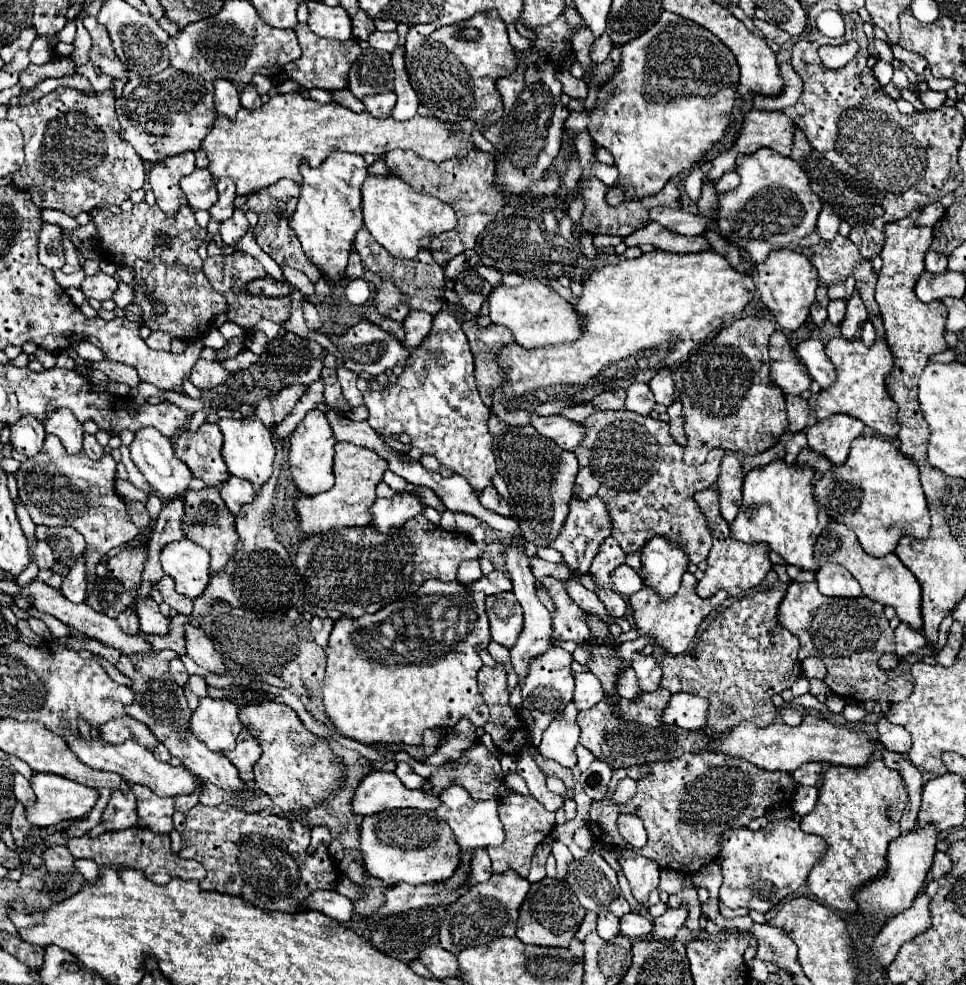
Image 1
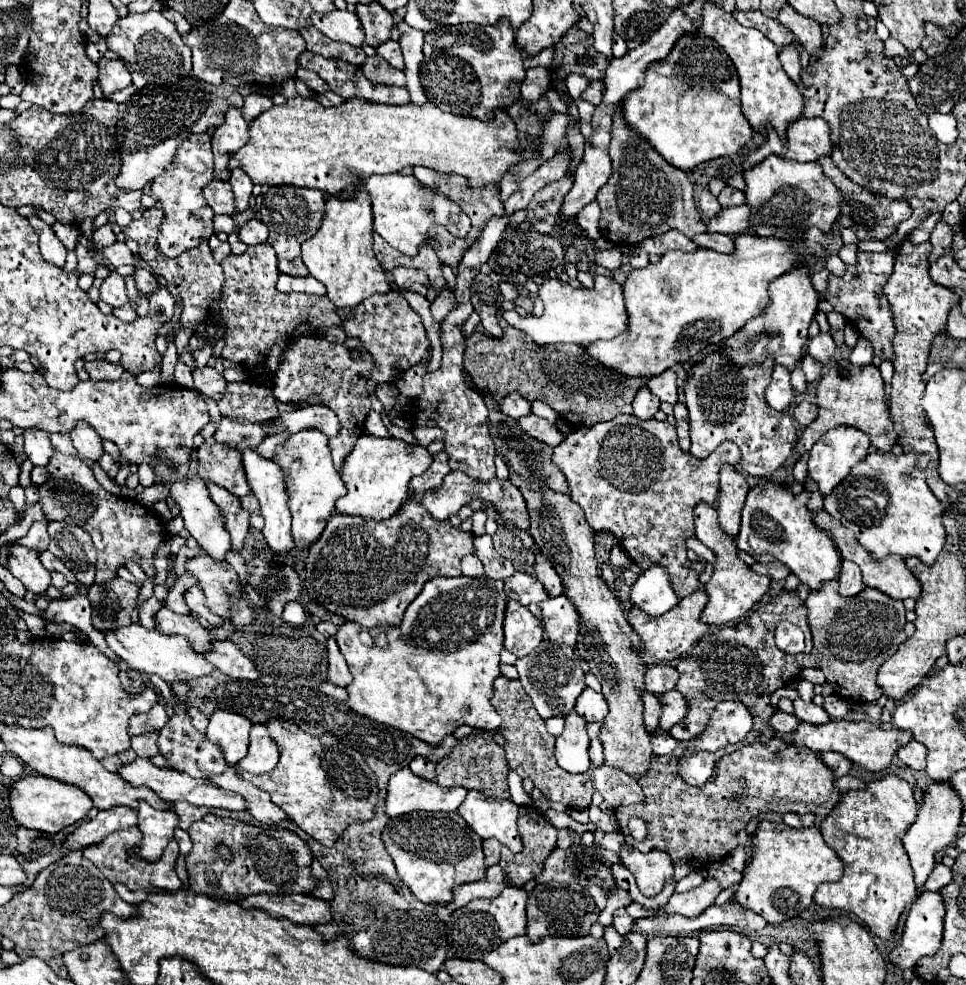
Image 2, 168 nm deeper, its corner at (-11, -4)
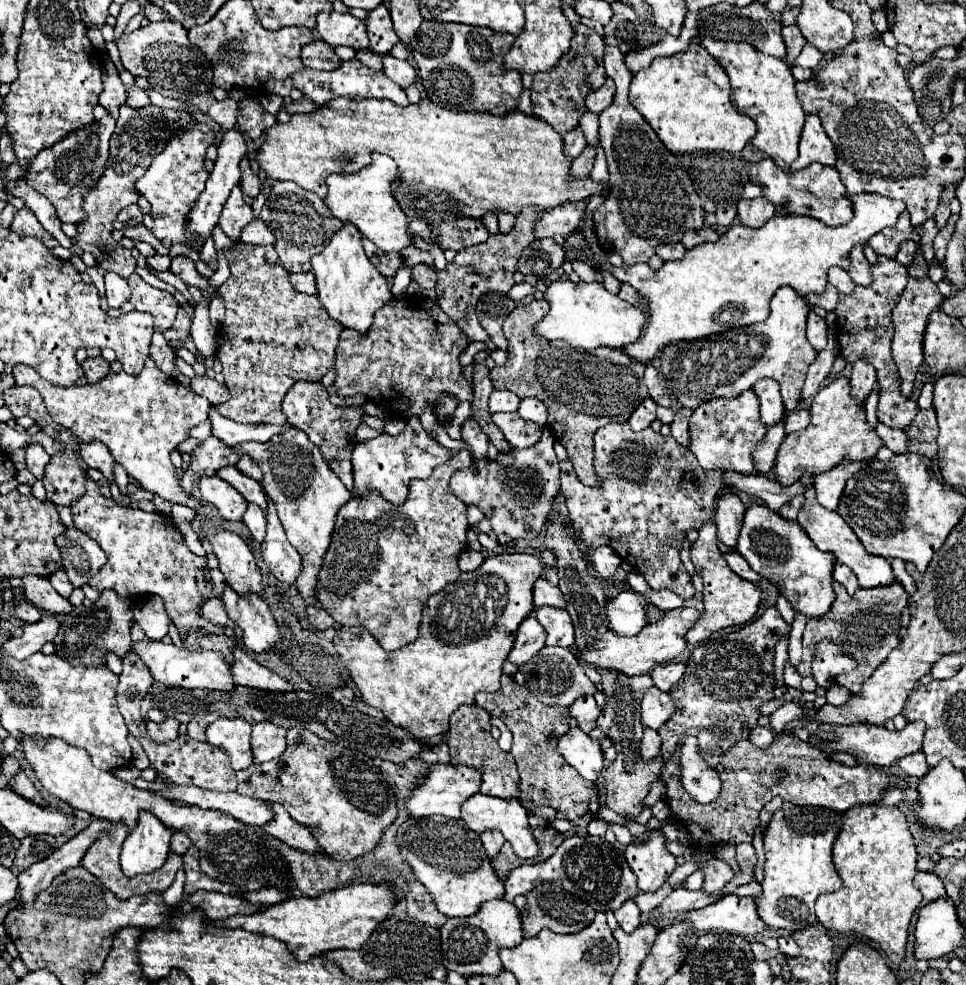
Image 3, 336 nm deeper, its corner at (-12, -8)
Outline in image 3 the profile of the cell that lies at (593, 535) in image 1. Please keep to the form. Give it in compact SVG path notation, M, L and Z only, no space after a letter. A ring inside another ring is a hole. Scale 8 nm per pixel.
M541 607L535 611L535 617L547 631L547 645L573 647L573 623L565 609Z

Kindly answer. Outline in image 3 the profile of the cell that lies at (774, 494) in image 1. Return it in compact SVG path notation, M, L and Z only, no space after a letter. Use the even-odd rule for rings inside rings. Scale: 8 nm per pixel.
M751 503L743 517L743 529L739 535L737 551L745 557L749 567L761 577L769 579L779 591L789 599L795 611L807 617L821 617L829 611L835 591L833 591L833 563L835 555L821 551L813 545L805 529L797 521L783 519L777 511L767 505Z

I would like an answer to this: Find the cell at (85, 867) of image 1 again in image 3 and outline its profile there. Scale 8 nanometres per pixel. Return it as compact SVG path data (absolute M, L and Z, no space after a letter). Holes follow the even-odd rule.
M181 869L181 871L177 873L173 885L171 885L165 893L161 893L161 897L163 897L163 901L165 901L167 905L177 905L177 903L183 899L183 885L185 885L185 880L185 871Z

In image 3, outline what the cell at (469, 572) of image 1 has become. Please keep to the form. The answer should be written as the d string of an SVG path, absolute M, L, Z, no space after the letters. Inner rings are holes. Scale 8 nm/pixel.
M465 549L459 557L459 569L461 571L475 571L481 563L483 563L483 553L481 551L473 551L473 549Z

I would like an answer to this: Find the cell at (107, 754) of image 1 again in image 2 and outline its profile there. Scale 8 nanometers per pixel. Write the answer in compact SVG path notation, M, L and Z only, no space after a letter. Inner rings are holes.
M136 759L130 765L120 767L120 777L126 779L128 783L132 783L134 787L148 787L152 789L160 799L168 801L168 803L176 803L176 801L188 801L192 805L206 805L206 807L220 807L220 809L228 809L228 811L246 811L246 801L242 799L242 795L236 795L232 791L226 791L222 787L216 787L210 779L192 779L190 775L172 771L172 769L160 769L156 765L150 763L150 759Z

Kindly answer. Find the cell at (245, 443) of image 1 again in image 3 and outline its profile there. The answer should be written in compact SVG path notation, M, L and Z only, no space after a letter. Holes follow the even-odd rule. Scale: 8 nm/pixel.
M267 497L267 535L261 543L261 555L269 571L285 583L295 583L299 569L301 569L301 555L297 549L289 543L285 529L277 517L273 501Z

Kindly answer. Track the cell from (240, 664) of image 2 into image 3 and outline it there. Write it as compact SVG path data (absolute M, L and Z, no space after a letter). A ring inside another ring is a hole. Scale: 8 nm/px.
M233 647L231 653L233 653L233 663L229 667L231 667L233 681L237 685L245 685L261 691L293 691L293 685L287 679L279 677L271 669L257 663L245 651L245 647Z

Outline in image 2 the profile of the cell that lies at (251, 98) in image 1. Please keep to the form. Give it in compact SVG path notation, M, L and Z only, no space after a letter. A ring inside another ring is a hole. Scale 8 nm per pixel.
M248 95L244 97L244 105L242 105L242 115L246 119L246 123L250 125L260 113L268 111L272 107L272 101L266 95Z

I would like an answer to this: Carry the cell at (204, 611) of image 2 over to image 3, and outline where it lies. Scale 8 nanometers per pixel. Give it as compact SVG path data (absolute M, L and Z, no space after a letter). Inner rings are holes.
M213 597L213 599L205 599L203 605L201 605L201 615L217 625L223 625L223 627L235 627L233 621L229 621L227 613L225 613L225 607L223 607L223 601L219 597Z

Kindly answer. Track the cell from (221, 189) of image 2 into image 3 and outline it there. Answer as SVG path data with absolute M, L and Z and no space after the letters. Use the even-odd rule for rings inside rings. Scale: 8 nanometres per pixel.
M235 187L229 195L229 199L225 201L225 207L221 211L221 219L219 219L219 227L223 229L223 233L231 239L239 239L241 229L251 223L255 219L251 207L243 201L243 193L239 187Z

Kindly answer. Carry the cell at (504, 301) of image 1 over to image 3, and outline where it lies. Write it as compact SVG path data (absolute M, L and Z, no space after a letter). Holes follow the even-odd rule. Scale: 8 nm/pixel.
M569 279L553 281L547 291L545 299L549 301L549 313L535 323L535 335L543 339L567 341L571 347L579 349L595 349L595 347L623 347L635 343L641 337L641 329L645 327L645 313L629 305L627 301L611 295L603 283L573 283Z

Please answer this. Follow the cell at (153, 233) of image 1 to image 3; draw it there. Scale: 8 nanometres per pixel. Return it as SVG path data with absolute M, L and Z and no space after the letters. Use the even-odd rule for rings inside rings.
M185 255L173 257L169 271L175 273L177 277L181 277L187 285L193 285L193 287L197 287L197 289L201 289L201 291L209 287L209 279L203 277L203 275L195 269L195 263L193 263L189 257L185 257Z

